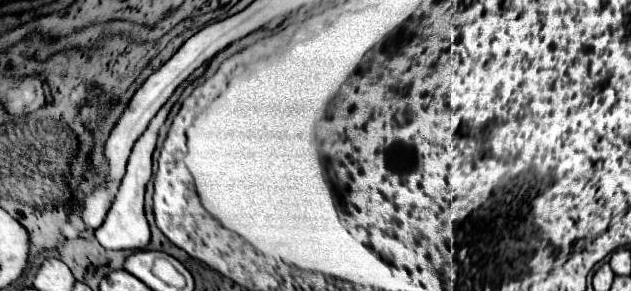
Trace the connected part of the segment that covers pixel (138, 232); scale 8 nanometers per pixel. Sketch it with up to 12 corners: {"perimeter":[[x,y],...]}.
{"perimeter":[[205,62],[173,92],[135,142],[119,194],[95,230],[109,250],[149,244],[143,198],[163,122]]}

